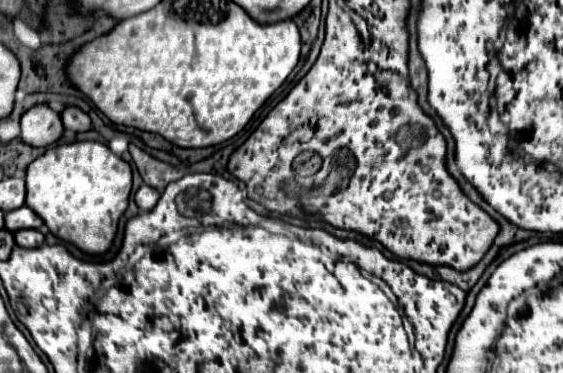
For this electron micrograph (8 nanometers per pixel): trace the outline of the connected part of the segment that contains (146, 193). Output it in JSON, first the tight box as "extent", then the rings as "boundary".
{"extent":[135,185,161,211],"boundary":[[[141,185],[141,187],[137,189],[137,193],[135,193],[135,203],[137,203],[139,209],[149,211],[149,209],[157,203],[159,197],[161,197],[161,195],[159,195],[153,187],[149,187],[149,185]]]}

